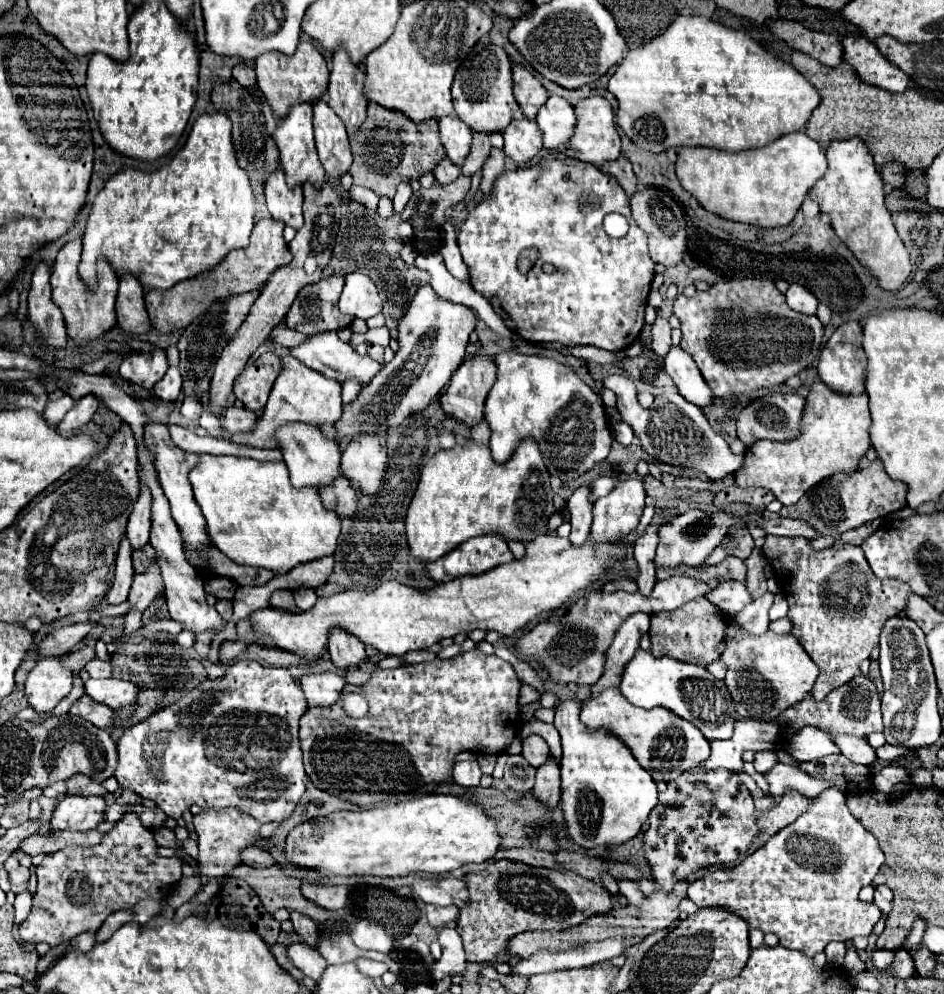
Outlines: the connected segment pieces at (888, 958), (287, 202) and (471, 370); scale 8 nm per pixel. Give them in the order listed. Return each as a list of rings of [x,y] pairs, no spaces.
[[[877,949],[873,953],[873,967],[879,969],[879,971],[883,971],[893,961],[893,955],[895,955],[895,951],[879,951]]]
[[[281,169],[269,177],[269,183],[265,185],[265,199],[267,199],[267,207],[269,207],[269,213],[273,215],[273,219],[283,221],[285,225],[289,225],[293,229],[301,229],[301,225],[303,225],[303,211],[301,211],[303,191],[301,191],[301,187],[289,189]]]
[[[477,357],[477,359],[465,359],[461,363],[461,367],[453,373],[447,389],[443,391],[443,395],[439,397],[439,405],[441,405],[441,411],[455,419],[455,421],[461,421],[469,427],[477,425],[481,419],[483,419],[483,407],[485,407],[485,399],[487,399],[487,393],[491,391],[493,383],[495,383],[495,377],[497,377],[497,367],[495,367],[495,361],[487,359],[487,357]]]

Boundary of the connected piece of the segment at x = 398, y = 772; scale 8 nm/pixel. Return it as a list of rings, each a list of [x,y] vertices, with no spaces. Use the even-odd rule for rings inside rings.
[[[479,647],[469,651],[469,653],[459,653],[447,661],[435,659],[431,663],[421,663],[421,665],[401,665],[397,669],[377,669],[371,673],[371,681],[363,687],[353,687],[353,685],[345,685],[345,693],[361,693],[367,703],[369,703],[369,713],[361,719],[353,719],[349,717],[341,703],[335,703],[333,707],[325,707],[325,709],[309,709],[303,717],[301,717],[301,729],[299,729],[299,739],[301,739],[301,751],[303,751],[303,763],[305,763],[305,771],[309,775],[309,779],[323,791],[337,795],[341,799],[347,799],[351,803],[357,803],[361,807],[369,807],[369,805],[377,805],[377,803],[385,803],[391,795],[405,795],[405,793],[413,793],[415,789],[419,789],[421,785],[427,783],[443,783],[443,781],[451,781],[451,773],[453,773],[453,763],[455,763],[455,755],[463,753],[463,751],[473,751],[473,753],[503,753],[513,739],[517,737],[517,731],[521,731],[521,715],[519,715],[519,679],[513,671],[513,667],[499,659],[497,655],[485,655],[485,653],[477,653],[481,651]]]

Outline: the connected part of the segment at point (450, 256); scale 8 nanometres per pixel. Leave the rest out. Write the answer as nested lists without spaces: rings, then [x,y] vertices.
[[[445,223],[443,225],[445,229],[445,245],[441,249],[441,255],[445,259],[445,265],[449,269],[449,273],[457,279],[467,279],[469,277],[469,269],[465,267],[463,259],[461,259],[461,253],[459,253],[459,247],[457,247],[457,239],[455,239],[455,229],[451,223]]]

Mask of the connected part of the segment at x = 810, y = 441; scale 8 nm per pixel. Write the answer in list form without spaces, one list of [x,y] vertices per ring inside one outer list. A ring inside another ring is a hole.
[[[819,379],[807,395],[807,405],[803,411],[801,433],[789,443],[757,441],[745,451],[745,463],[735,473],[735,483],[739,487],[765,487],[783,505],[795,505],[807,489],[817,485],[835,473],[853,473],[859,469],[859,459],[865,457],[869,443],[871,415],[867,407],[869,397],[839,395]]]

